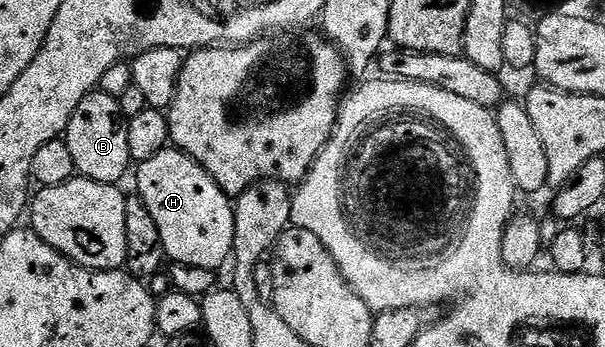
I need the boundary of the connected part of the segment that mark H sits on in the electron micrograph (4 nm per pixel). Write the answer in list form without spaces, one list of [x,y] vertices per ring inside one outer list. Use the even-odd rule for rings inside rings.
[[[174,148],[157,152],[153,160],[138,163],[135,174],[137,196],[149,208],[149,216],[157,224],[157,232],[161,232],[161,244],[165,248],[167,258],[172,263],[193,264],[193,268],[205,268],[218,271],[232,257],[233,232],[235,231],[235,207],[232,199],[188,154]]]

